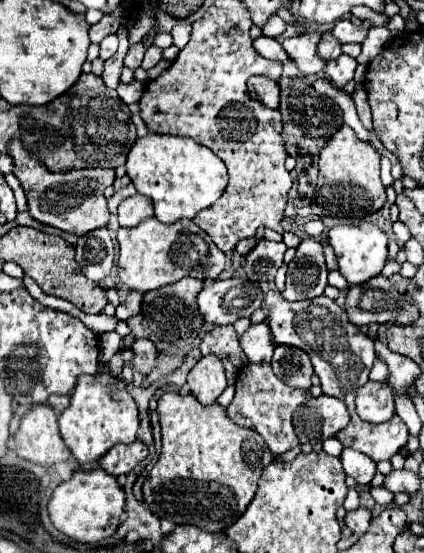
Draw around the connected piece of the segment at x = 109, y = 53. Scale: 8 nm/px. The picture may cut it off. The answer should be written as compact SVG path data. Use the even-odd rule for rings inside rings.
M111 34L109 37L105 37L103 41L101 41L101 59L103 61L107 61L107 59L111 59L113 55L115 55L115 51L118 50L118 37L116 34Z

